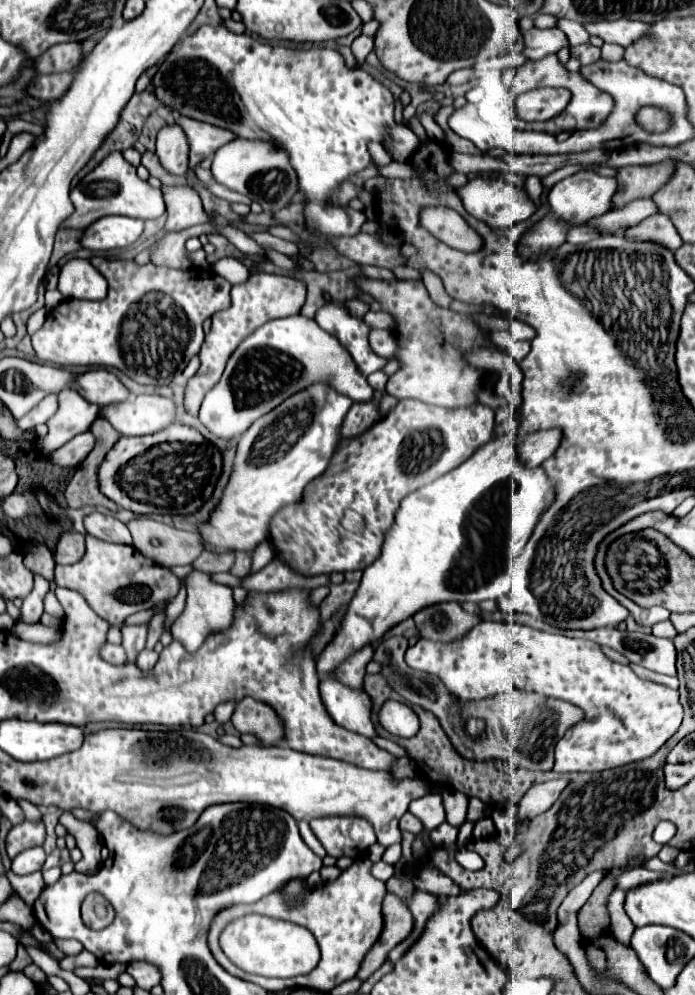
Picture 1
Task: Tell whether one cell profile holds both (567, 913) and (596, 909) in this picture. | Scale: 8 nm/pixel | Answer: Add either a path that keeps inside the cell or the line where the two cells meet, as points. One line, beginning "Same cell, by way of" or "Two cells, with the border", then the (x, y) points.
Two cells, with the border (583, 940), (577, 922), (578, 911), (586, 904), (594, 889), (609, 872)

